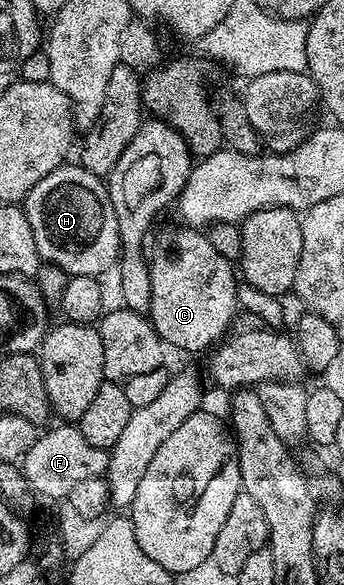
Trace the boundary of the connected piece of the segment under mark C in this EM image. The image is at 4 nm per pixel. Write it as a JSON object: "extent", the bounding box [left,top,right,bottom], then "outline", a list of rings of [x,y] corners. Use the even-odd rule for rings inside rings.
{"extent":[150,227,238,352],"outline":[[[179,227],[162,233],[156,240],[156,249],[150,252],[153,292],[150,319],[165,345],[173,344],[184,352],[200,352],[225,339],[231,319],[238,311],[238,276],[233,261],[218,254],[203,231]]]}

